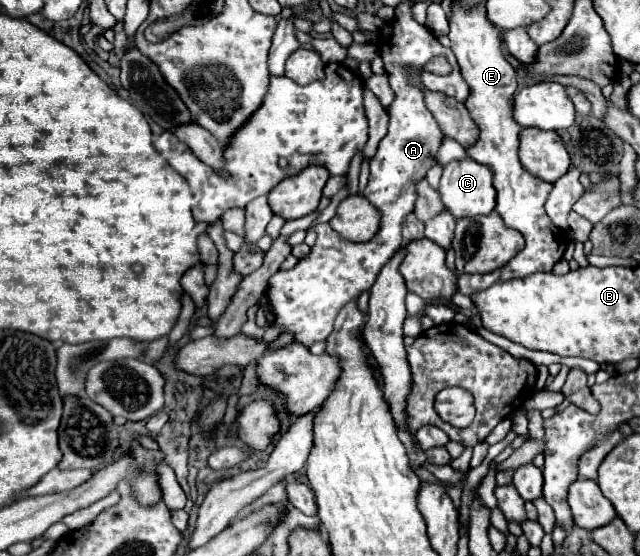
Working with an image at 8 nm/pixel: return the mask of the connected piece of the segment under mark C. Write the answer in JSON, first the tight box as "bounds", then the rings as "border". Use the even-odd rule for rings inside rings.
{"bounds":[440,156,496,218],"border":[[[470,156],[464,160],[456,160],[444,166],[442,180],[440,180],[440,196],[444,206],[450,210],[454,218],[464,218],[464,216],[480,216],[480,214],[490,214],[496,206],[496,190],[492,184],[492,170],[482,166],[480,162],[474,162]]]}

